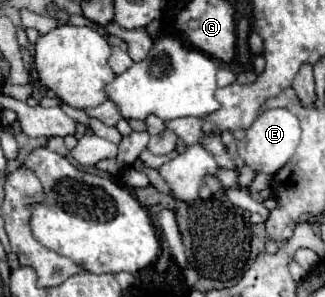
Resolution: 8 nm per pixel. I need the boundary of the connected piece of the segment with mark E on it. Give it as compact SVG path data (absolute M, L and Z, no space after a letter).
M266 109L254 121L254 125L246 131L246 137L242 141L238 141L238 155L254 171L274 175L294 155L294 151L298 147L298 141L300 141L300 121L298 121L298 117L288 109Z

